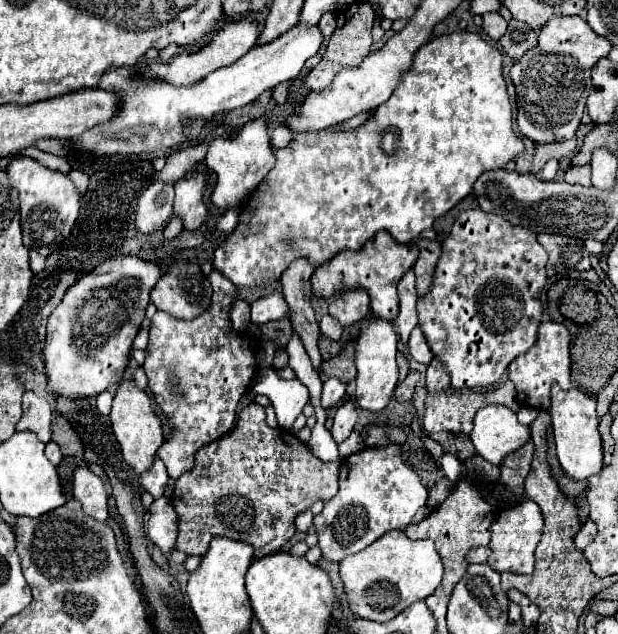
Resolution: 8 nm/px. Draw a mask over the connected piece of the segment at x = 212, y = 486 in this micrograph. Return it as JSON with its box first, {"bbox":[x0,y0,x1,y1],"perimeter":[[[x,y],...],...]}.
{"bbox":[172,403,338,559],"perimeter":[[[258,403],[246,405],[240,413],[236,429],[218,441],[212,441],[196,451],[194,467],[186,471],[174,487],[172,505],[178,513],[176,547],[186,555],[204,555],[212,537],[230,537],[254,547],[254,559],[282,551],[296,533],[296,515],[310,509],[320,497],[332,499],[338,491],[338,463],[324,463],[312,455],[292,431],[270,429],[266,425],[264,407]]]}

